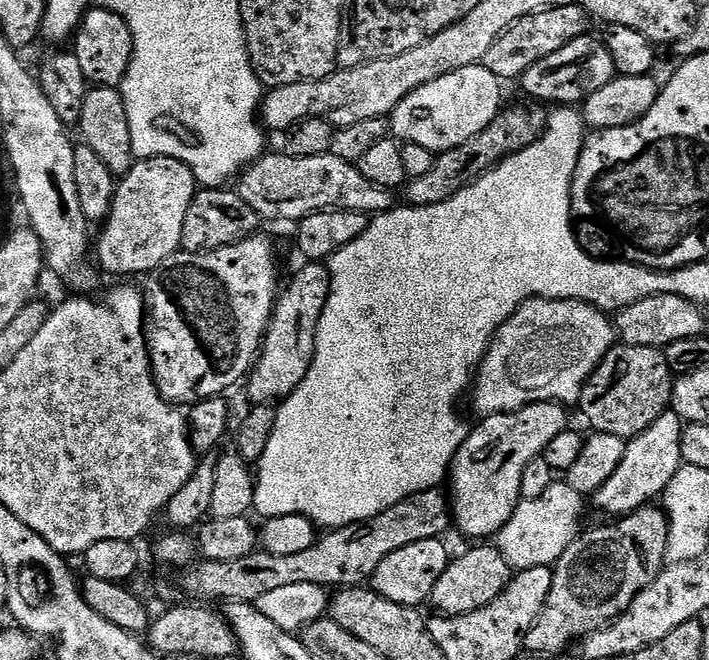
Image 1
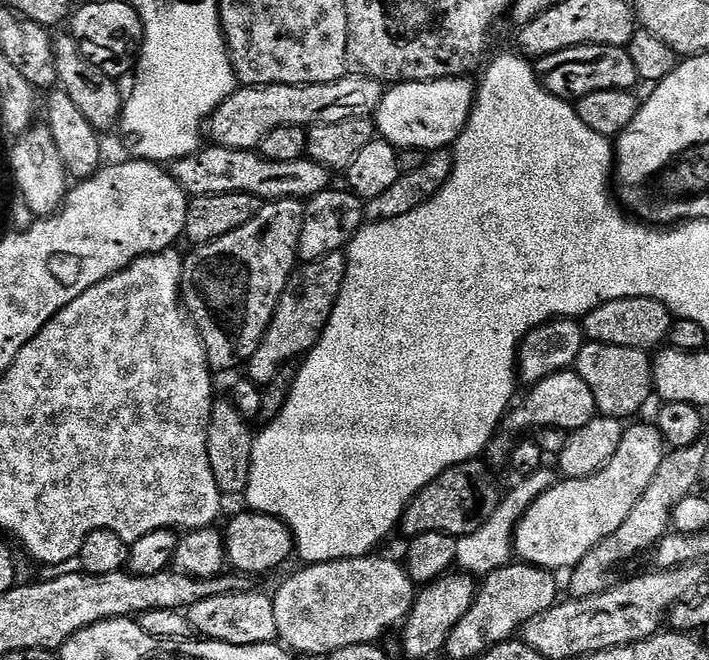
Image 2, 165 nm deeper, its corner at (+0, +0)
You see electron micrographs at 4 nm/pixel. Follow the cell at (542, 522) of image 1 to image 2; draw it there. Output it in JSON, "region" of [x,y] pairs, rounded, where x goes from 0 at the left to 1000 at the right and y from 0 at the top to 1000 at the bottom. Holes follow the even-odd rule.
{"region":[[[762,708],[757,715],[738,723],[733,735],[701,762],[697,779],[684,786],[669,809],[657,809],[643,818],[643,852],[642,859],[654,870],[670,870],[681,876],[700,861],[708,861],[718,853],[725,842],[725,808],[728,794],[749,764],[757,758],[770,742],[776,742],[787,732],[787,715],[783,708]]]}

